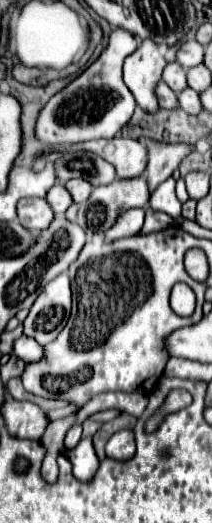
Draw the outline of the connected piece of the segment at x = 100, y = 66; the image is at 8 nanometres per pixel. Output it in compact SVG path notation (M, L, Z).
M113 29L109 45L101 53L101 57L63 91L53 95L41 109L41 115L37 119L37 137L49 145L115 137L117 131L121 131L129 123L135 111L135 97L123 83L123 61L127 55L131 55L131 51L135 51L135 47L139 47L137 37L123 29Z

